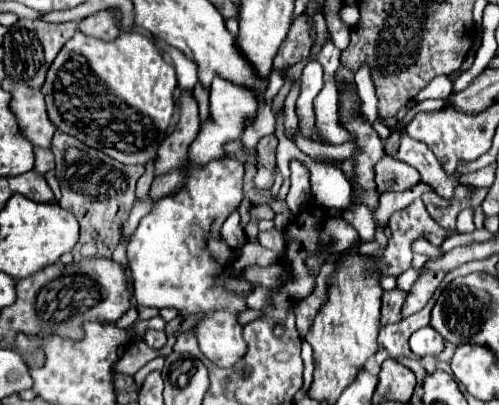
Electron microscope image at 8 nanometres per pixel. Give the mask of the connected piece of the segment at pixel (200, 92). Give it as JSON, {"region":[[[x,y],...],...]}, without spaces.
{"region":[[[197,83],[193,89],[193,96],[197,100],[200,120],[203,123],[209,118],[209,89]]]}

